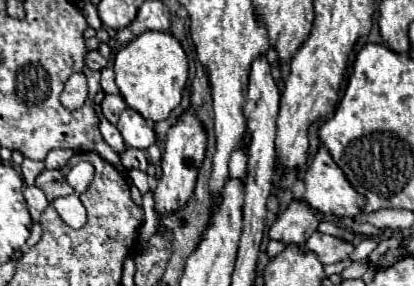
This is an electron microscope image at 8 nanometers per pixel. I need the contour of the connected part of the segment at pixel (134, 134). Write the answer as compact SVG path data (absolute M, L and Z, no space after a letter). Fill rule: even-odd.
M126 108L120 114L118 130L128 146L134 146L140 150L146 150L148 146L152 146L156 142L156 134L154 134L152 126L132 108Z

